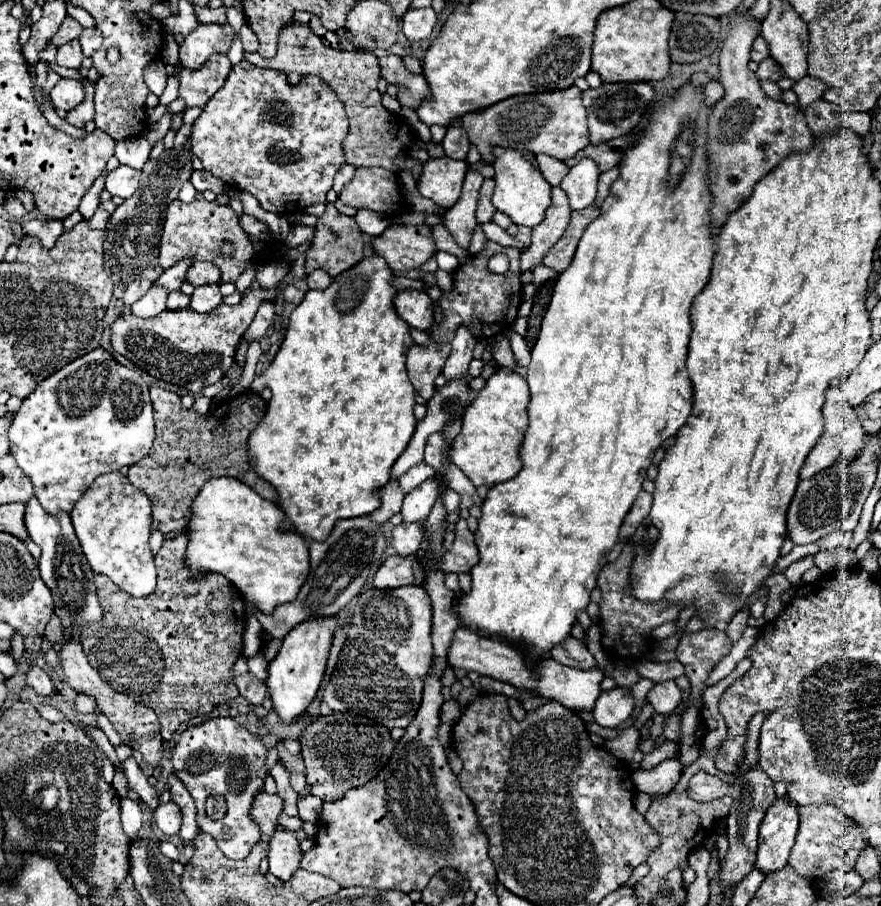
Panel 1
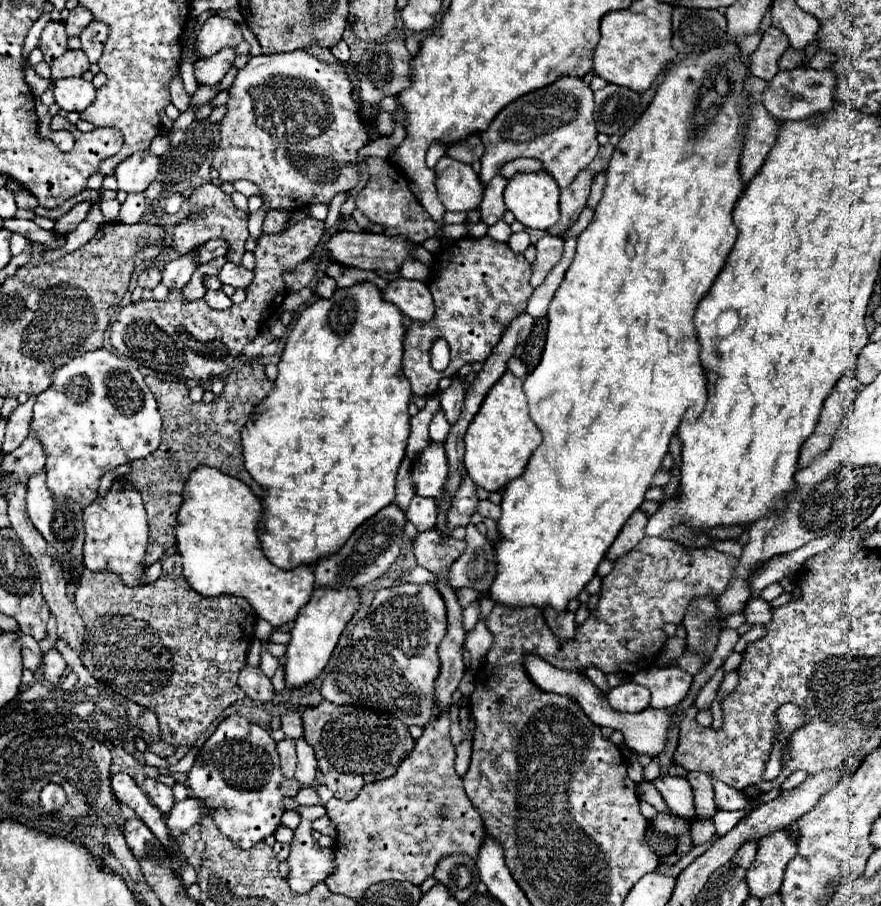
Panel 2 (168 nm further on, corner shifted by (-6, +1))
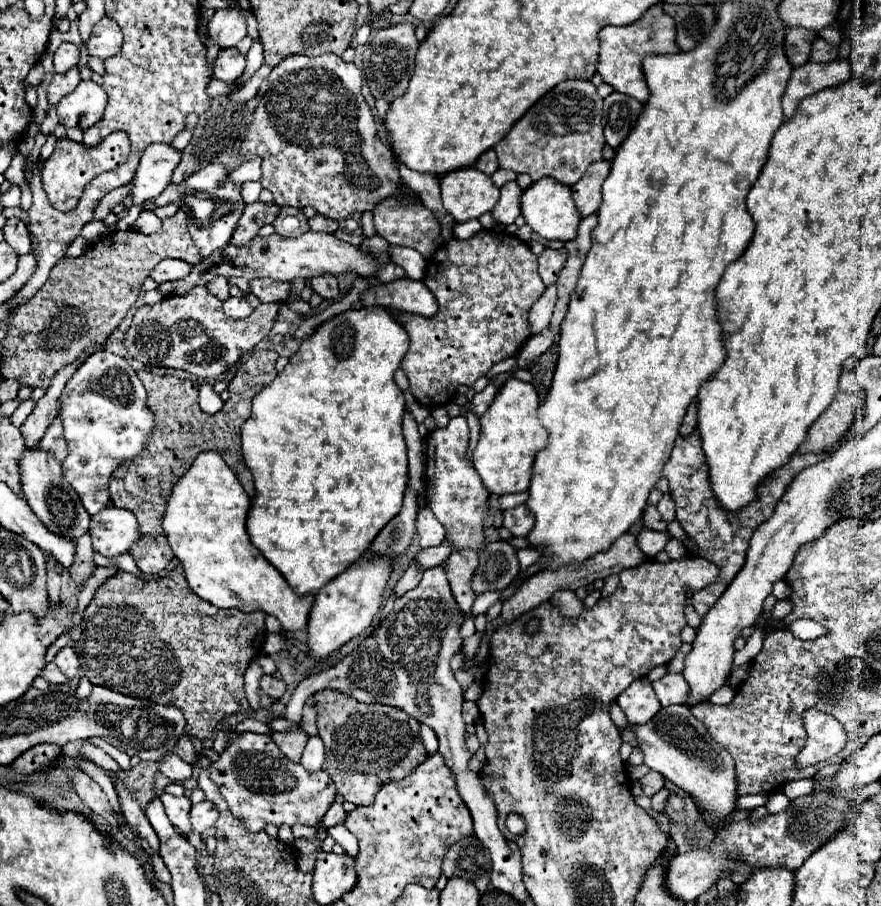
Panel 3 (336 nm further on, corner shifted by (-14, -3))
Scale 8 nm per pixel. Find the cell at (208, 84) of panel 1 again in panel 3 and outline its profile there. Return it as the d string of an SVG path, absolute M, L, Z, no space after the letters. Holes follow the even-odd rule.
M236 47L222 49L214 61L214 79L226 81L226 83L236 81L242 75L244 65L246 65L246 59L244 55L238 53Z

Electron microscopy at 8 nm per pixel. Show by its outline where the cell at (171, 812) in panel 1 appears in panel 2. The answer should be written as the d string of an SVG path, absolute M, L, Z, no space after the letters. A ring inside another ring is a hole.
M188 797L188 799L176 803L172 807L172 811L166 815L168 829L172 833L184 833L184 831L188 831L194 823L198 823L200 809L202 809L202 805L194 797Z

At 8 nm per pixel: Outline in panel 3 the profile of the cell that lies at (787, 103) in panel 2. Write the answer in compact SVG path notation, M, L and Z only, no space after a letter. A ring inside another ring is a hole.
M848 59L832 61L832 63L804 63L796 67L788 79L786 91L782 95L782 109L784 119L790 121L796 115L796 109L804 97L810 97L822 89L838 87L850 79L850 65Z

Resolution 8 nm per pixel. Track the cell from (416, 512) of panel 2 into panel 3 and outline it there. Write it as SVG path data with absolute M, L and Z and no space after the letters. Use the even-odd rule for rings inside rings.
M428 507L418 511L416 531L418 531L418 537L420 537L420 547L422 549L440 545L444 541L444 537L446 537L444 525L440 525L440 521L434 517L434 513Z

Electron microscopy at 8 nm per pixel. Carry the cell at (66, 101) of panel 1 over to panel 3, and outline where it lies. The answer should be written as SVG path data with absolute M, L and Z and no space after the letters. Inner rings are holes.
M80 81L80 85L56 105L60 123L66 127L88 129L106 109L106 93L94 81Z

